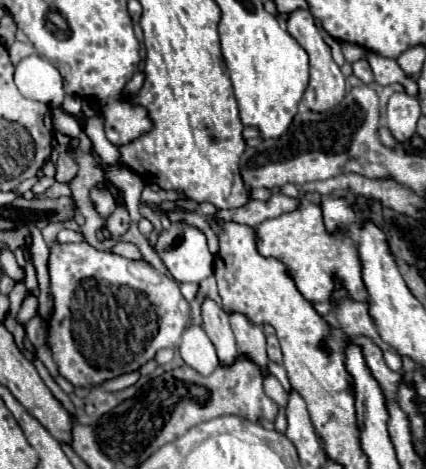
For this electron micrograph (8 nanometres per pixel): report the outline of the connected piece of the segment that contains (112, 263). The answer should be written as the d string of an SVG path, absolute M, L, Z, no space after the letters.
M55 242L49 250L49 278L53 294L53 312L47 320L45 340L59 366L59 374L73 386L97 388L105 380L139 370L157 350L175 348L189 320L189 302L181 296L179 284L159 274L143 260L129 260L111 250L97 250L87 242L61 244Z

